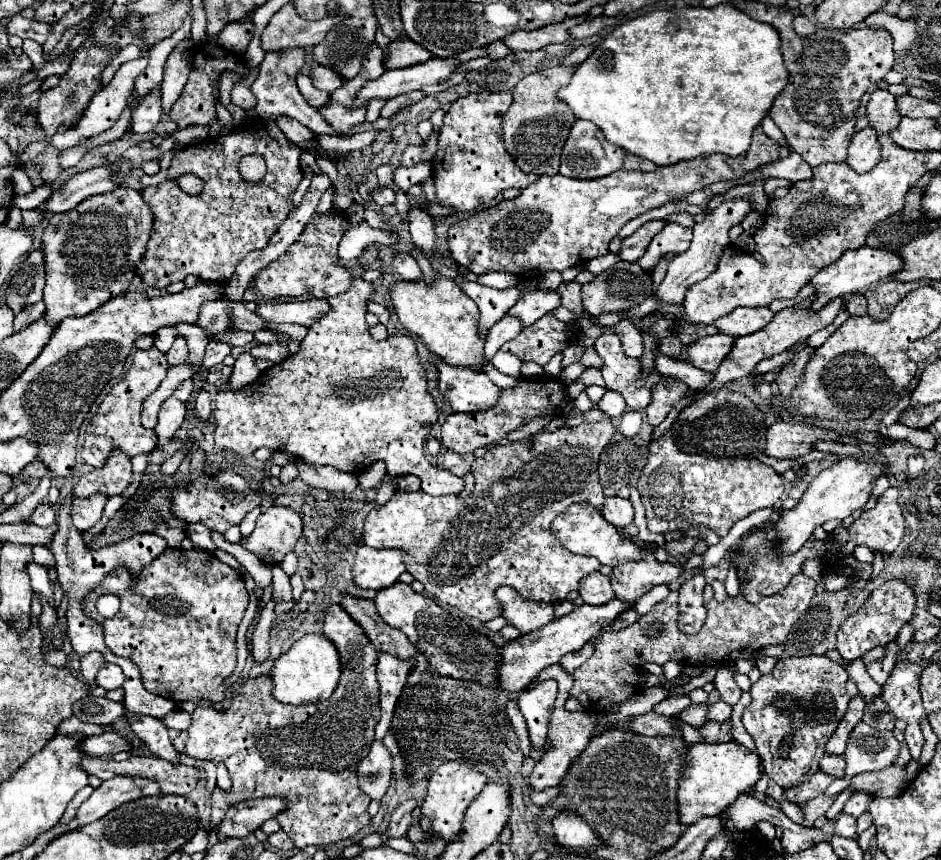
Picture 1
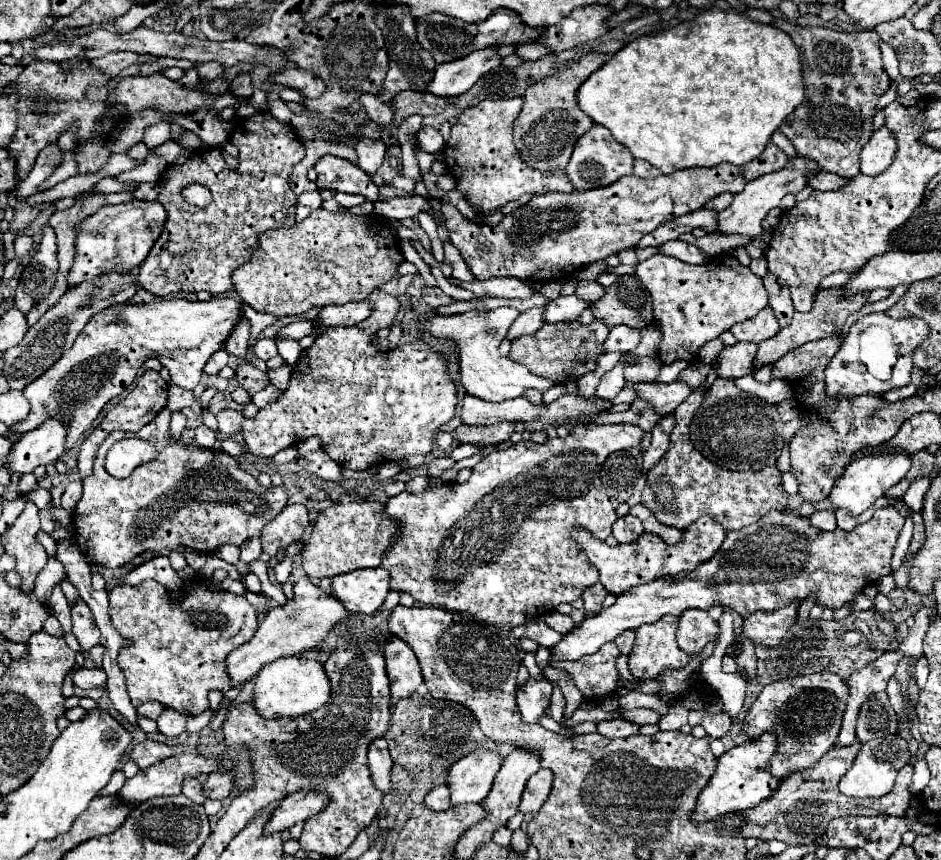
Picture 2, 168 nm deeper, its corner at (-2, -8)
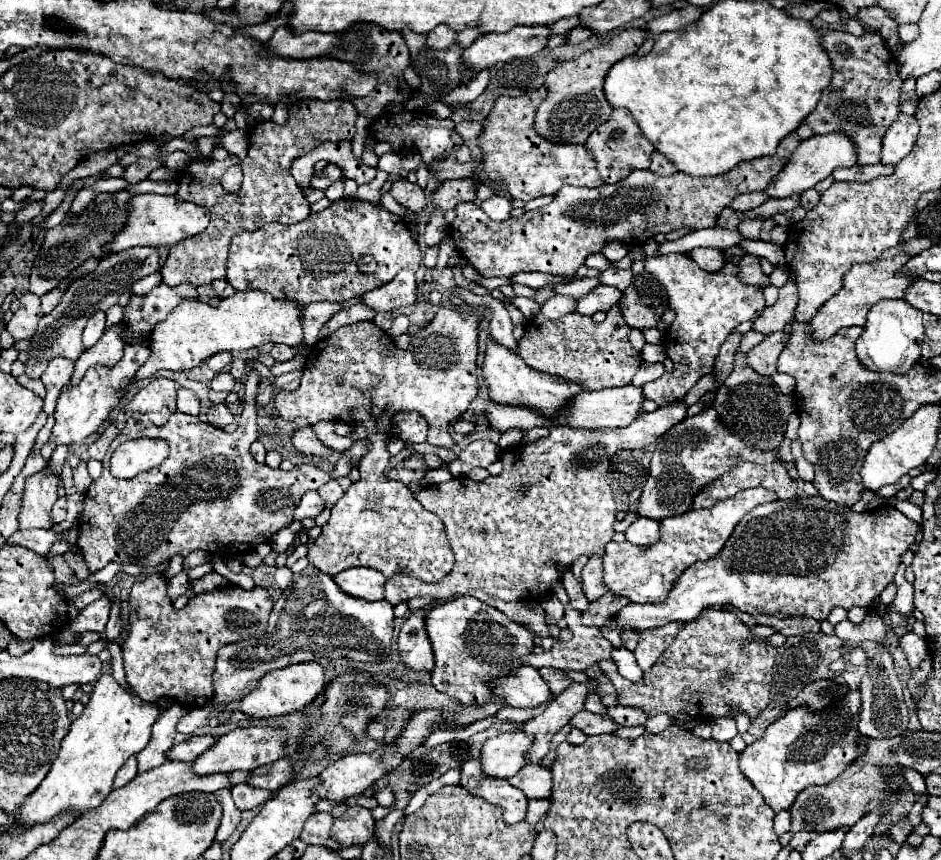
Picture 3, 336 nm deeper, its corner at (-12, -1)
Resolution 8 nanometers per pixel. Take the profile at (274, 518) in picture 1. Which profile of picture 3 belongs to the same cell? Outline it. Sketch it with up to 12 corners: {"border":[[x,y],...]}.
{"border":[[318,492],[300,500],[294,520],[316,518],[324,510]]}

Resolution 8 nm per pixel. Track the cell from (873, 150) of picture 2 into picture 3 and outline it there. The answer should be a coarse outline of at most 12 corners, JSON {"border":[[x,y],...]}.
{"border":[[900,114],[882,142],[882,164],[898,164],[914,146],[918,120]]}

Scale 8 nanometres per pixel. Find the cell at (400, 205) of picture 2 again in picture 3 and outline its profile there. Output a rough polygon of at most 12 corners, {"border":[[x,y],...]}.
{"border":[[472,176],[446,180],[432,194],[432,202],[444,212],[460,202],[476,200],[482,180]]}

